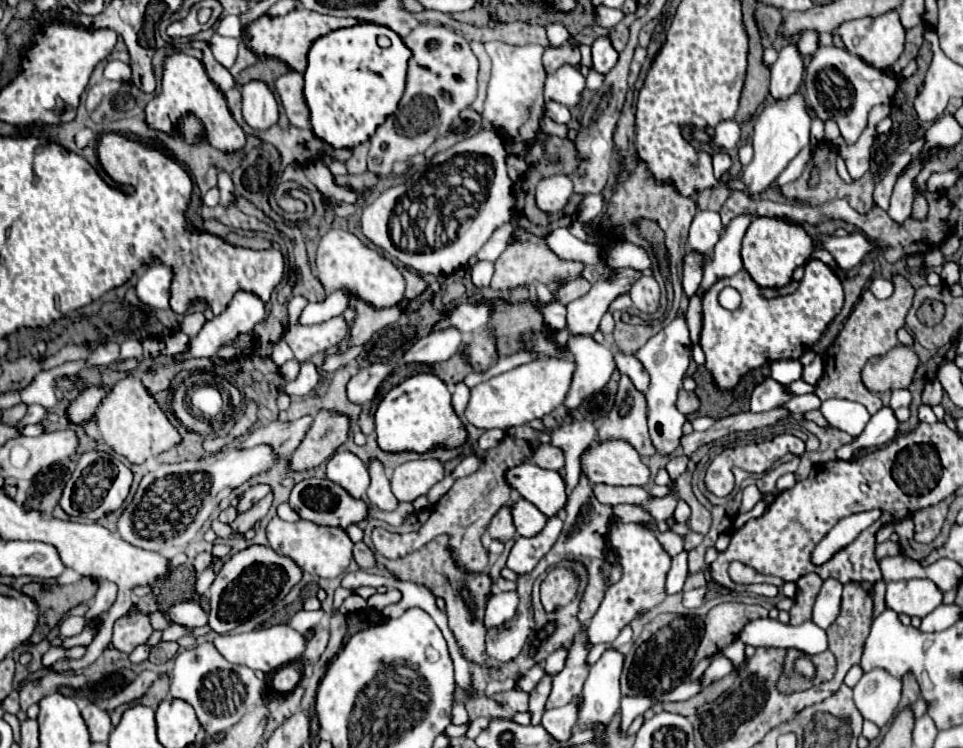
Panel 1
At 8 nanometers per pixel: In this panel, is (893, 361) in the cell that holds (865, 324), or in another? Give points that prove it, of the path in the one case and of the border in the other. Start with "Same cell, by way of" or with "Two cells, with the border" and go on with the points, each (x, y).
Two cells, with the border (878, 394), (874, 391), (869, 391), (865, 387), (862, 380), (863, 367), (869, 359), (885, 355), (885, 353), (888, 353), (900, 342)

